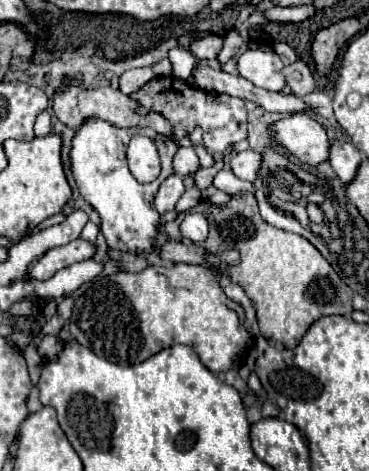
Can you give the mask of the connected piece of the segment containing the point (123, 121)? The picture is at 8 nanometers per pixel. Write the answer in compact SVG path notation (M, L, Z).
M66 77L62 81L62 89L58 89L54 93L54 99L52 99L52 109L54 109L54 115L70 129L78 129L84 119L88 117L100 117L116 127L136 127L136 125L152 125L160 135L166 135L170 137L172 141L176 141L178 145L182 147L196 147L188 135L184 137L174 137L174 127L160 115L160 113L154 113L154 111L148 111L146 115L140 115L136 113L136 107L138 107L138 101L130 95L124 95L120 89L114 89L110 85L106 87L98 87L98 89L84 89L82 87L82 81L80 79L72 79L72 77Z

